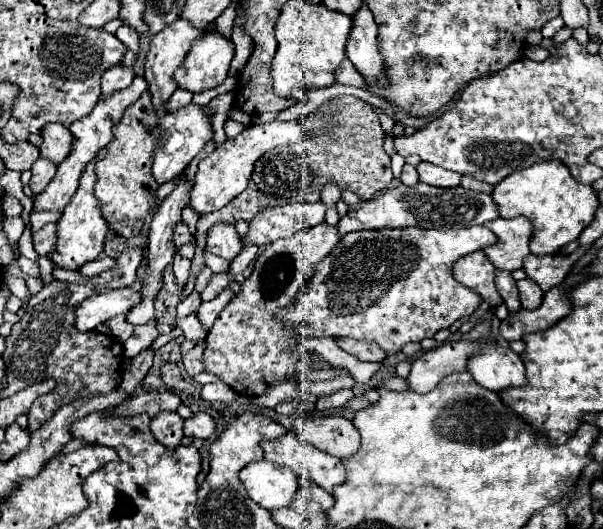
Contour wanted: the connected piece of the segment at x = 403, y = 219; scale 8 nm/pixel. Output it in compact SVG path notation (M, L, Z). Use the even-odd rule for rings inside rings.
M418 182L416 186L398 184L384 194L360 202L348 210L346 216L340 218L338 230L340 236L354 232L354 230L378 230L378 228L406 228L406 226L420 226L420 228L436 228L436 230L450 230L450 228L468 228L476 224L484 224L488 220L496 220L498 210L492 196L482 192L464 190L462 186L456 188L434 188L428 184Z

